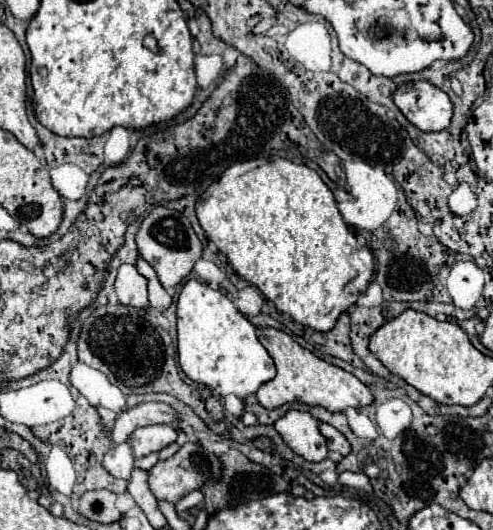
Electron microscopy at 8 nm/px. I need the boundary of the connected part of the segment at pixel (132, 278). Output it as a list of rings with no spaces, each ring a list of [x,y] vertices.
[[[122,265],[116,277],[116,295],[122,305],[134,307],[134,309],[146,309],[148,307],[148,281],[142,277],[136,267]]]

